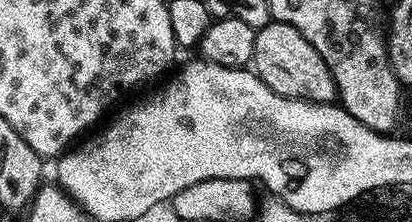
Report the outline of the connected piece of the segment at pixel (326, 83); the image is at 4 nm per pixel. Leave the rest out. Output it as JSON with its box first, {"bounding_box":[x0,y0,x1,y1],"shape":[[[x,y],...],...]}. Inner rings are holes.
{"bounding_box":[251,19,338,103],"shape":[[[273,19],[265,27],[256,30],[251,65],[259,79],[281,96],[305,99],[312,103],[332,103],[338,100],[338,87],[324,58],[288,22]]]}

